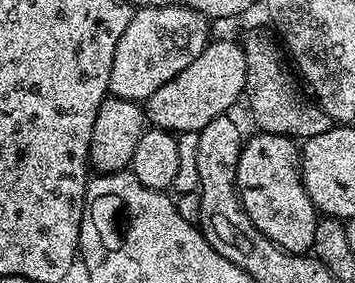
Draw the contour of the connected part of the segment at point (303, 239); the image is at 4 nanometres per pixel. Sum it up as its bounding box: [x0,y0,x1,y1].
[236,132,318,254]

